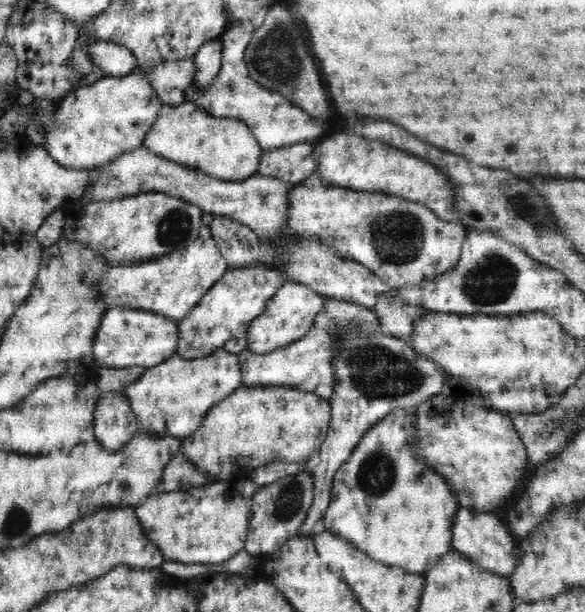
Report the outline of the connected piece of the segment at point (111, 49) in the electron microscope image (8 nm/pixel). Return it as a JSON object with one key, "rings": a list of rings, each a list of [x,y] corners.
{"rings":[[[88,33],[79,37],[78,45],[89,47],[89,58],[93,60],[93,69],[99,67],[106,76],[119,77],[131,73],[138,67],[137,58],[124,46],[114,42],[93,41]]]}

